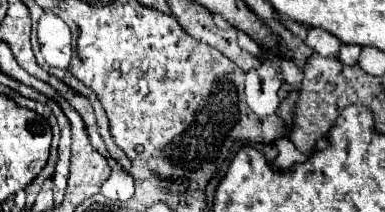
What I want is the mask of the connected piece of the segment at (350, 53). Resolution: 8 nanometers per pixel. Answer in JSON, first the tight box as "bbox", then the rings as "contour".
{"bbox":[337,45,361,65],"contour":[[[343,45],[337,57],[345,61],[345,65],[357,65],[359,55],[361,55],[361,45]]]}

